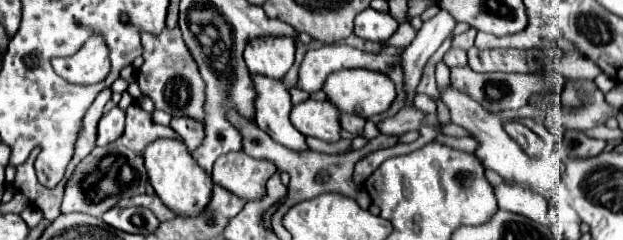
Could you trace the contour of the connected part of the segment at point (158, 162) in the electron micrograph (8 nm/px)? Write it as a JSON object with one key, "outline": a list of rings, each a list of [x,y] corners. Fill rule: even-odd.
{"outline":[[[158,139],[148,145],[144,151],[144,163],[148,169],[150,185],[154,187],[156,195],[162,199],[162,203],[174,211],[178,217],[196,217],[206,209],[212,197],[214,181],[212,177],[190,157],[190,151],[184,143],[174,139]]]}

